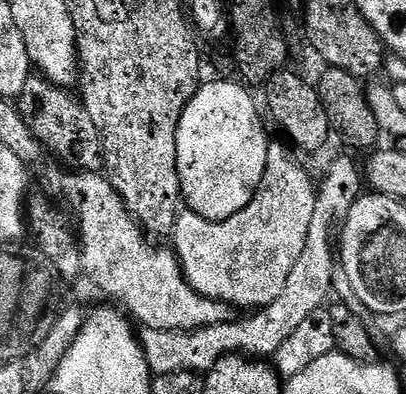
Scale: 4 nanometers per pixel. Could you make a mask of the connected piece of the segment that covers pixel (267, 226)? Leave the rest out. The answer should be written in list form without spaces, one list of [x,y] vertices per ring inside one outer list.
[[[270,144],[263,183],[257,188],[253,202],[243,207],[239,215],[231,215],[231,219],[226,221],[208,221],[188,211],[178,216],[171,234],[171,243],[177,256],[181,258],[182,266],[194,289],[198,289],[204,297],[228,301],[238,310],[245,309],[241,311],[256,311],[279,299],[279,295],[283,295],[283,287],[287,287],[287,277],[291,275],[291,269],[303,252],[303,245],[307,243],[311,217],[315,215],[316,198],[315,181],[305,174],[304,167],[296,165],[292,155],[283,146]]]

